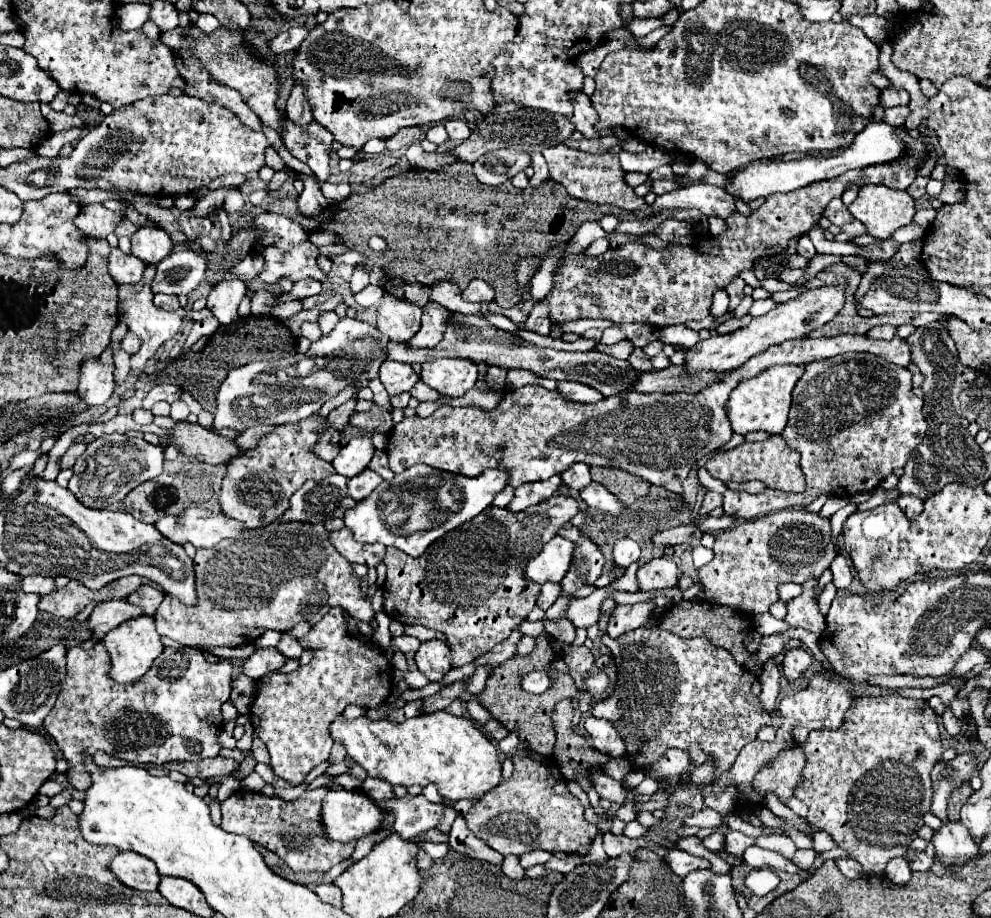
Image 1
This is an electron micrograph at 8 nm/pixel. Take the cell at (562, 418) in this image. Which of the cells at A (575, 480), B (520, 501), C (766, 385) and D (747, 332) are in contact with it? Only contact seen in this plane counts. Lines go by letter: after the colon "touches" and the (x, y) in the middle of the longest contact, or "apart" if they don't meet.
A: touches (576, 463)
B: touches (537, 481)
C: touches (752, 377)
D: touches (764, 351)

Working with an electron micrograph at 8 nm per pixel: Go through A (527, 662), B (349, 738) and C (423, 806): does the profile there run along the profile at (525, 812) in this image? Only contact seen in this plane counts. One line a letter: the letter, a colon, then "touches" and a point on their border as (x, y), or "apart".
A: touches (536, 751)
B: touches (488, 791)
C: apart

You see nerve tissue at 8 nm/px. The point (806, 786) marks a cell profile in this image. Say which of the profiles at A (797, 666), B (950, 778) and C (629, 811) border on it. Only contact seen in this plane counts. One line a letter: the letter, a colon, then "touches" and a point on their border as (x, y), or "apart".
A: apart
B: touches (932, 785)
C: apart

